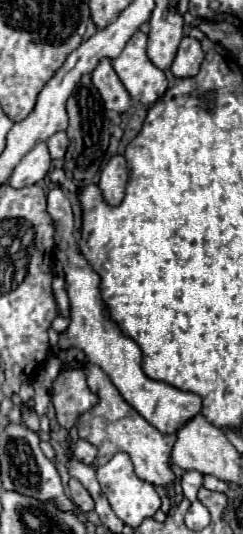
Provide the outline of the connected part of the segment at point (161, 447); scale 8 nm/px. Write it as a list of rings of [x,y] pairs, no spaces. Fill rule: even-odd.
[[[85,364],[85,374],[87,374],[89,388],[99,396],[99,404],[79,416],[77,430],[79,430],[81,440],[87,440],[93,446],[97,446],[97,450],[99,450],[97,466],[107,464],[119,452],[127,452],[131,456],[131,460],[135,464],[135,472],[141,480],[145,480],[153,486],[161,486],[161,488],[173,486],[177,476],[171,470],[171,450],[177,442],[177,436],[161,434],[157,428],[153,428],[133,406],[129,406],[123,400],[119,390],[113,386],[109,376],[99,366]]]

